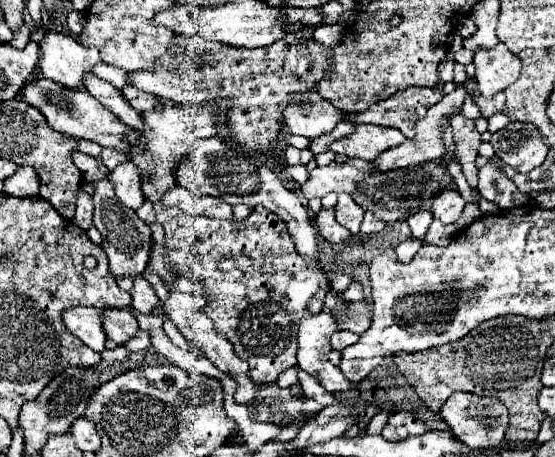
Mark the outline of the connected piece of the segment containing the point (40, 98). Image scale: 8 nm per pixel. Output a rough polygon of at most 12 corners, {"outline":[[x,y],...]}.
{"outline":[[31,72],[21,88],[55,132],[123,154],[129,126],[87,90]]}

